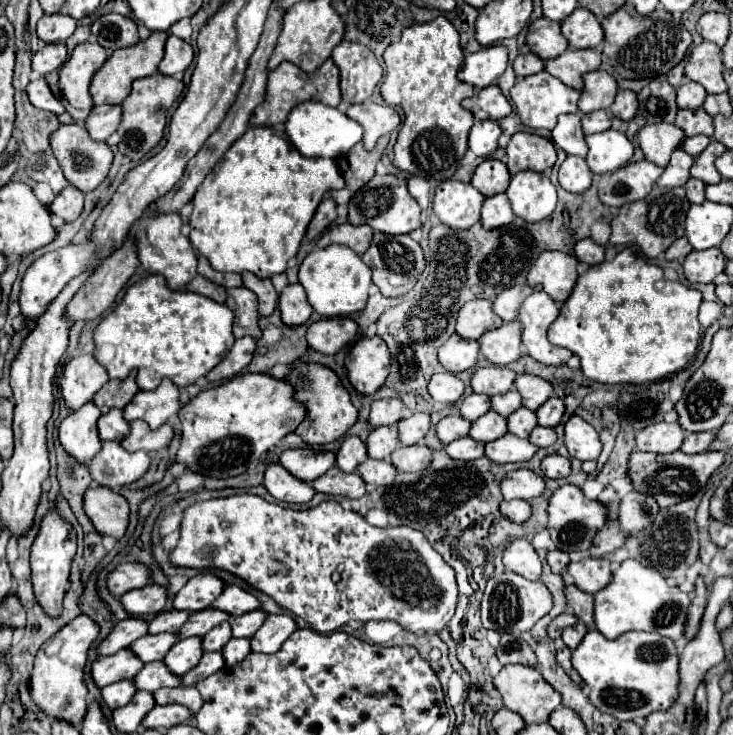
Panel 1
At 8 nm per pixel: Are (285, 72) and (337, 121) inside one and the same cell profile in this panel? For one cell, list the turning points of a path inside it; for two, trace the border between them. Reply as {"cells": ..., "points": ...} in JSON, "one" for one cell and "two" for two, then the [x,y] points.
{"cells":"two","points":[[283,126],[292,109],[306,101],[319,101],[324,103],[324,105],[338,108]]}

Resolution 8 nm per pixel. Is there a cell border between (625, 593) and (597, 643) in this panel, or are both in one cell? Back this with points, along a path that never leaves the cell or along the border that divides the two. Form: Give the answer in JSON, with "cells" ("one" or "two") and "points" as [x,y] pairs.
{"cells":"two","points":[[595,628],[606,639],[611,640],[621,637],[628,631],[647,631],[669,637],[674,641]]}

